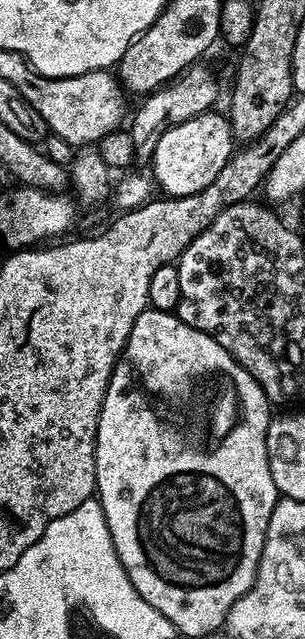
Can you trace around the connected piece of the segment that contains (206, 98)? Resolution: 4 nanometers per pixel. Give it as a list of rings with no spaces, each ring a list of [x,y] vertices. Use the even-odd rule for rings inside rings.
[[[192,65],[178,79],[162,86],[142,100],[143,103],[130,116],[129,132],[132,135],[134,162],[150,164],[157,149],[157,141],[173,125],[181,125],[181,121],[189,121],[198,115],[204,115],[216,106],[215,98],[219,95],[219,87],[211,76],[211,71],[204,65]]]

